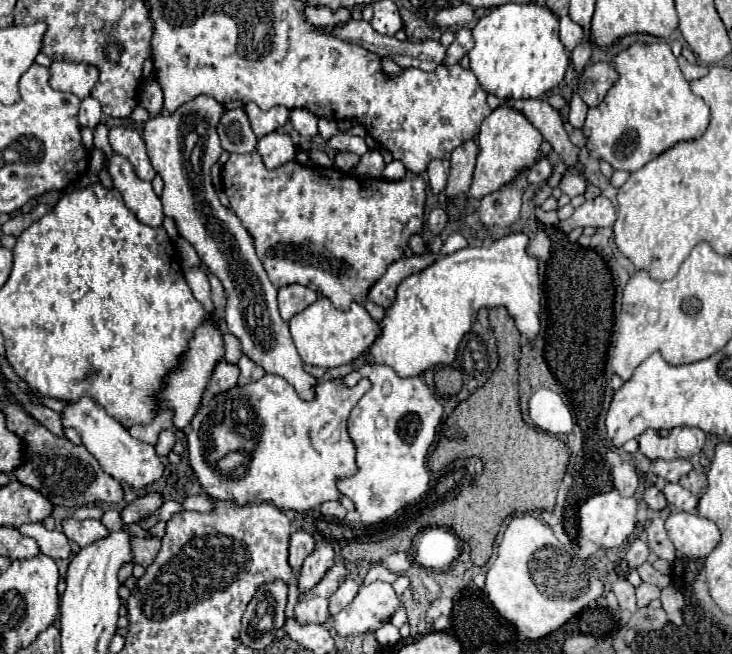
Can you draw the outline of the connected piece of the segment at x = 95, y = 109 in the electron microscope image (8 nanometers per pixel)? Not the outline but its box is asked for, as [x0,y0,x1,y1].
[78,96,102,128]

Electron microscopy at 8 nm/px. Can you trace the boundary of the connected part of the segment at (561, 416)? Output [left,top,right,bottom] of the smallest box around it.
[530,388,574,436]

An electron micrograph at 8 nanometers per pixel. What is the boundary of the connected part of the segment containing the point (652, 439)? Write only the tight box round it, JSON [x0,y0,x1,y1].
[640,428,706,460]

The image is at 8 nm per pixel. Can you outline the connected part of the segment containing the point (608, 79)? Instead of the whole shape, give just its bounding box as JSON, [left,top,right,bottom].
[580,62,618,106]

